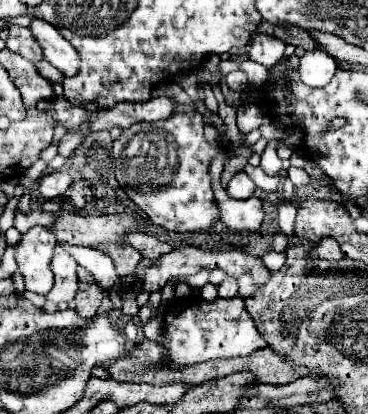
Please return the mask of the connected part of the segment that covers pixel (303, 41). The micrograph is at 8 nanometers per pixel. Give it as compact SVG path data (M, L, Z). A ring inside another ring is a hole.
M275 25L275 27L273 27L273 35L275 35L275 37L279 37L281 41L289 43L289 45L301 47L303 51L313 51L313 49L319 49L319 45L311 41L311 35L309 35L307 31L299 31L299 29L291 29L291 27L281 27L281 25Z

